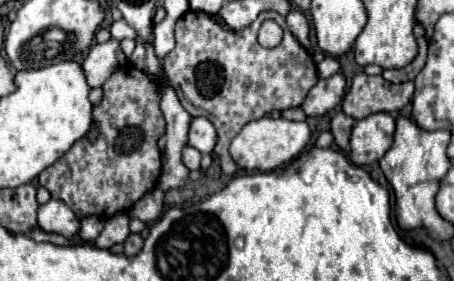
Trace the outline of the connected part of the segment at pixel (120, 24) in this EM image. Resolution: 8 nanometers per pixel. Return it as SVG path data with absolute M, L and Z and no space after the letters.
M118 20L118 22L114 22L112 26L110 26L110 36L114 38L114 40L124 40L124 38L132 38L132 40L136 40L136 30L134 28L130 28L124 20Z

